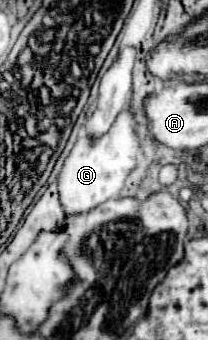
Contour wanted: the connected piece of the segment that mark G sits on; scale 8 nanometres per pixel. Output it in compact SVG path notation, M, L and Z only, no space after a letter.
M127 105L125 111L117 117L115 125L101 139L91 141L91 137L81 137L75 143L57 177L57 187L59 187L61 207L65 209L65 217L77 213L89 213L89 209L95 209L97 205L119 195L127 175L137 163L139 141L133 127L135 127L135 119L131 115L131 107Z

